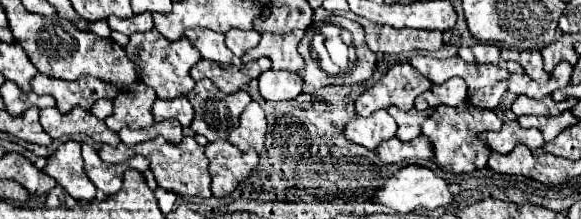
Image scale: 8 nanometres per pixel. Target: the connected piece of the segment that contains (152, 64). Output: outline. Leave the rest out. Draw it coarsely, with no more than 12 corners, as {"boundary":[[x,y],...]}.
{"boundary":[[155,29],[129,35],[125,53],[157,97],[195,87],[201,53],[187,37]]}

